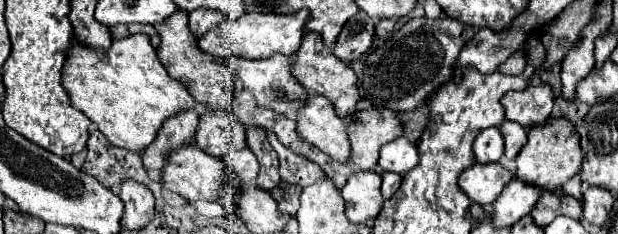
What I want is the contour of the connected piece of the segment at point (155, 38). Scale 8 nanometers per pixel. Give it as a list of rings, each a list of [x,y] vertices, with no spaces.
[[[129,25],[127,31],[129,31],[131,35],[133,35],[133,33],[145,33],[145,35],[151,39],[153,47],[155,47],[155,49],[159,47],[159,35],[157,35],[157,31],[153,29],[153,25]]]

